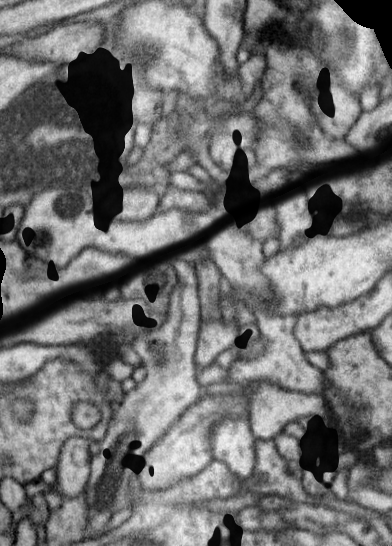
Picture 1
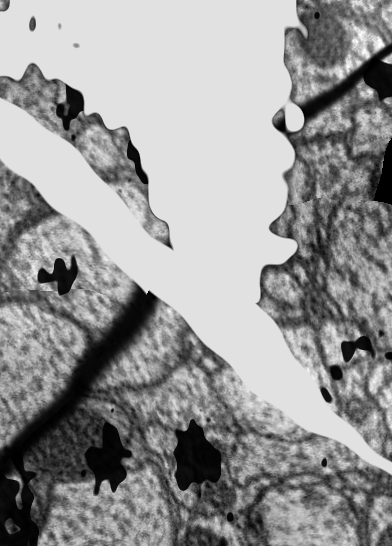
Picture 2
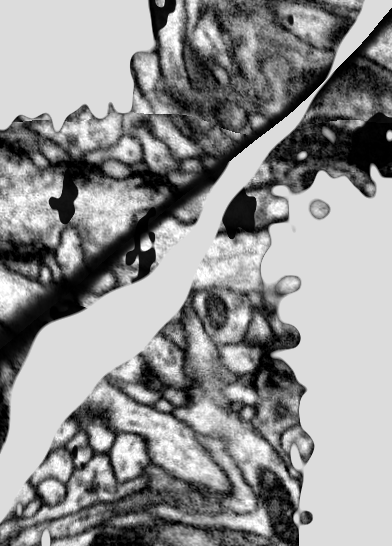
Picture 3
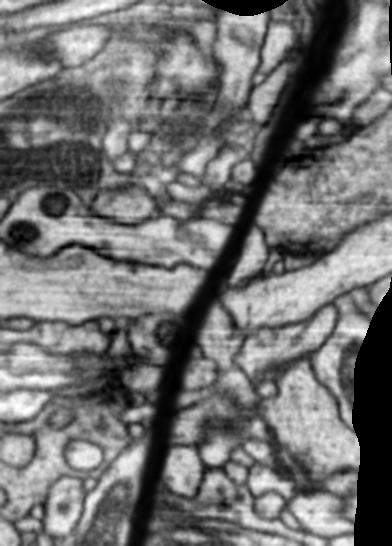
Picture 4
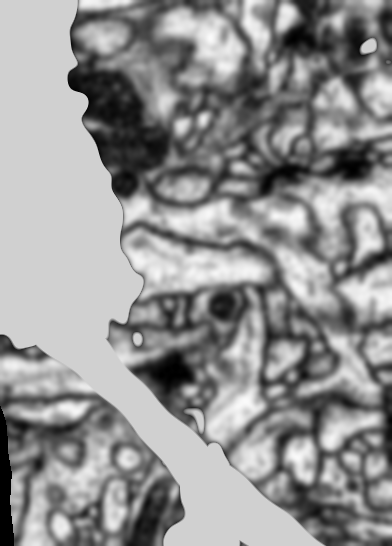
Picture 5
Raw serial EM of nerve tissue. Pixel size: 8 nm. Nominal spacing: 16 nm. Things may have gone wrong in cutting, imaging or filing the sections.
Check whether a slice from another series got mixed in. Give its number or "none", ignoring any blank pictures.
2

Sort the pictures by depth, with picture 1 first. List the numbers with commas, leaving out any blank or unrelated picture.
1, 5, 4, 3

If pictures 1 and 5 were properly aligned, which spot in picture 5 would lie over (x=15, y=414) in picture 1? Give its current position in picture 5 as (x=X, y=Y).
(x=62, y=455)

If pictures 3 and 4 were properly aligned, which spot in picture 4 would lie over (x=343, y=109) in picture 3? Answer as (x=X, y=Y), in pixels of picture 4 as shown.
(x=62, y=133)

